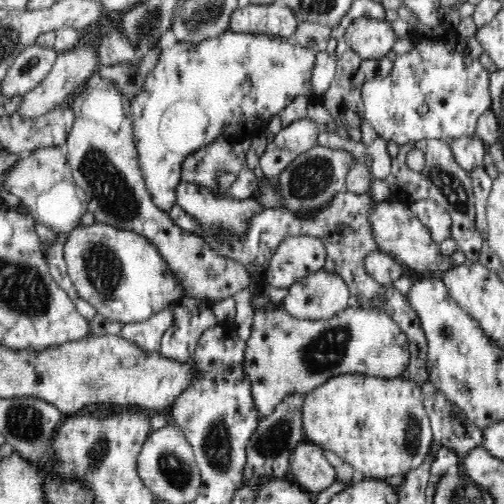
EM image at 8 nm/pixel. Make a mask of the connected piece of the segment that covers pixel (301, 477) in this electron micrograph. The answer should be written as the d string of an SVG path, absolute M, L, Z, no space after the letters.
M305 441L292 453L290 458L290 479L307 492L321 493L337 480L335 468L325 458L325 451Z

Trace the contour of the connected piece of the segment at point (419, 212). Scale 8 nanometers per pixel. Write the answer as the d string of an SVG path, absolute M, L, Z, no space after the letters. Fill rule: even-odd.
M420 199L409 203L408 207L431 232L434 242L440 244L446 238L451 238L451 216L434 199Z

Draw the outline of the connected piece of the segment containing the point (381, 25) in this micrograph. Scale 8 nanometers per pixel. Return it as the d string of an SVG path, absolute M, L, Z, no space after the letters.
M361 17L348 25L344 32L345 42L364 60L386 56L397 39L391 23L385 20Z

